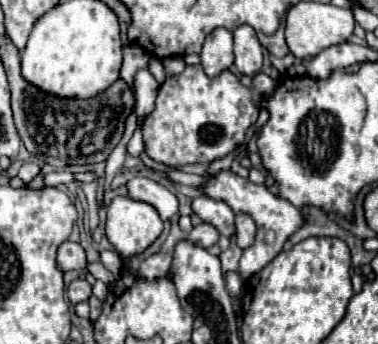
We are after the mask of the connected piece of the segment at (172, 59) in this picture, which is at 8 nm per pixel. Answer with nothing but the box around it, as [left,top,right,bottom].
[162,55,186,75]

